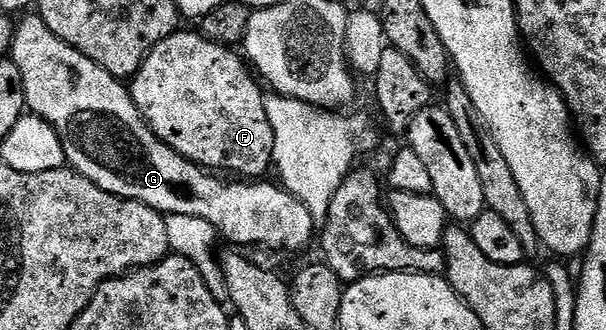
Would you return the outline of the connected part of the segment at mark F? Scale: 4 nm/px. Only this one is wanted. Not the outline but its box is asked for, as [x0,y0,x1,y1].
[132,31,274,178]

